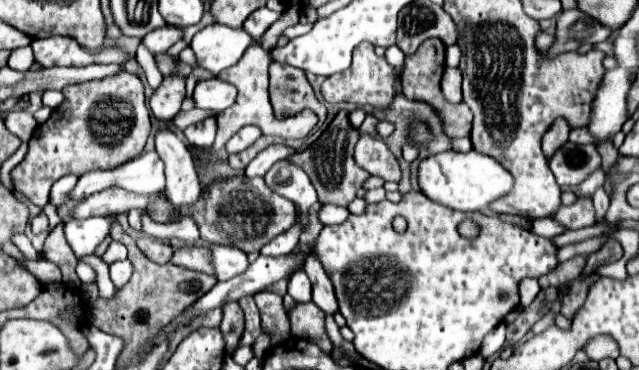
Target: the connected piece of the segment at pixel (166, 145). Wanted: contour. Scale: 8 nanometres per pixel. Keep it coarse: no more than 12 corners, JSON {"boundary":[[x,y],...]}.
{"boundary":[[158,130],[156,152],[166,164],[172,204],[196,202],[202,192],[186,142]]}

